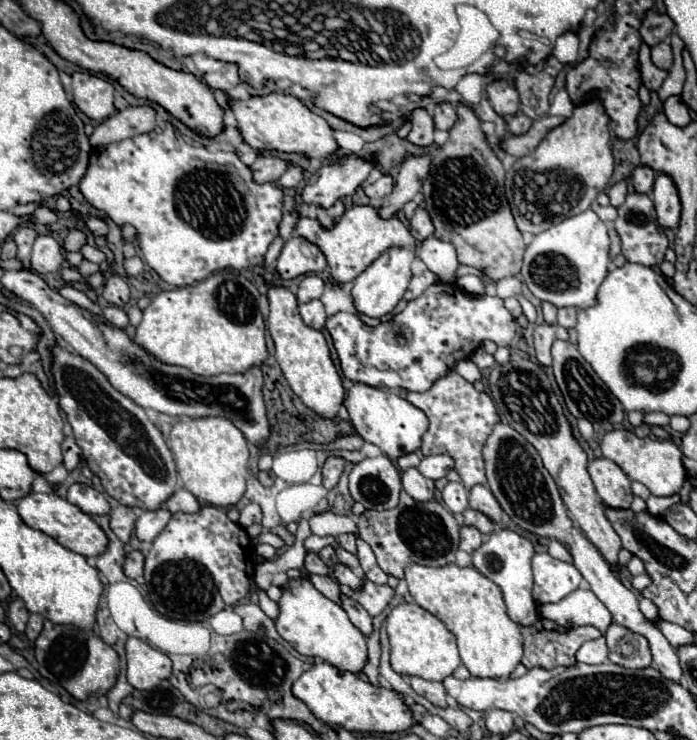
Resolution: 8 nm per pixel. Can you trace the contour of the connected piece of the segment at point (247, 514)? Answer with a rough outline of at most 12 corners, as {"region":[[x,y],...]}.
{"region":[[253,502],[241,510],[239,524],[243,528],[261,522],[261,510]]}

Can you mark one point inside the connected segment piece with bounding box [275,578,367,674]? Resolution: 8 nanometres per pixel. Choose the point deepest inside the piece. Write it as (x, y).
(314, 625)

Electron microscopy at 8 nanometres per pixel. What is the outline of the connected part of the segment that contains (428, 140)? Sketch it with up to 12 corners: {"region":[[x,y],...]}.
{"region":[[425,108],[411,112],[407,140],[419,146],[433,144],[435,122]]}

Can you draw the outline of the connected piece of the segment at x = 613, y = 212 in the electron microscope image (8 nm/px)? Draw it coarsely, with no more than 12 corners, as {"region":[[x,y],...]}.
{"region":[[596,203],[592,209],[604,222],[617,218],[617,209]]}

